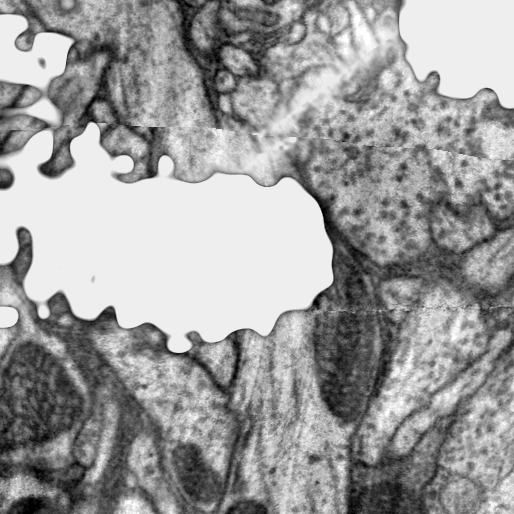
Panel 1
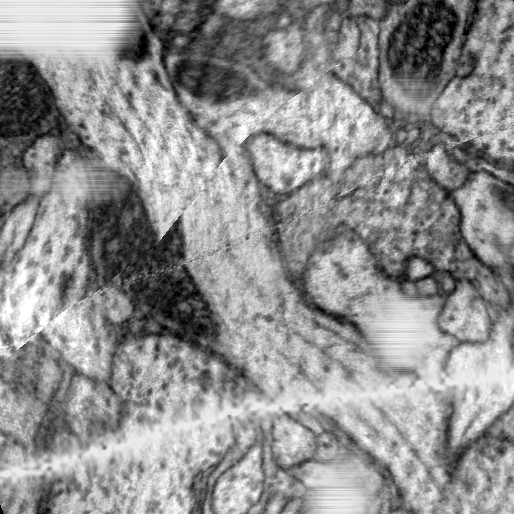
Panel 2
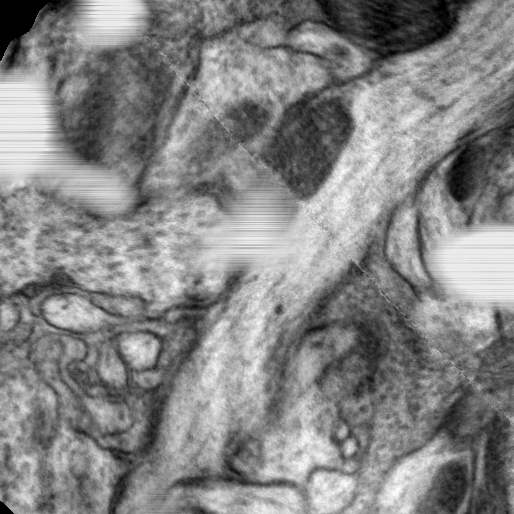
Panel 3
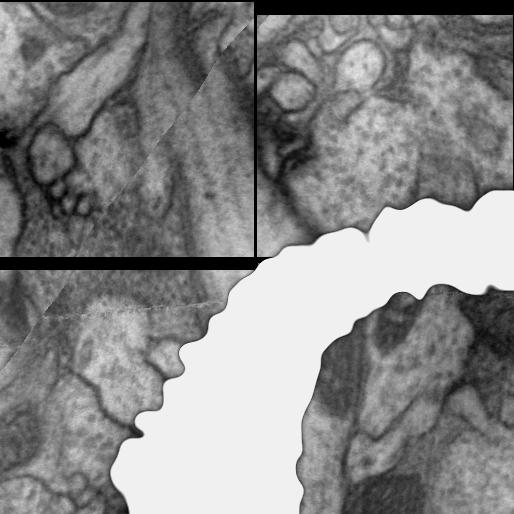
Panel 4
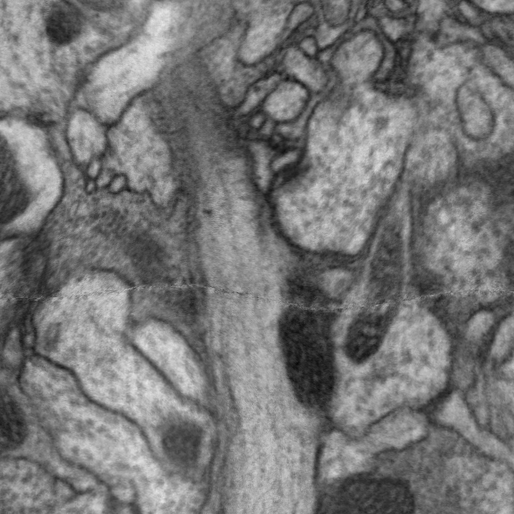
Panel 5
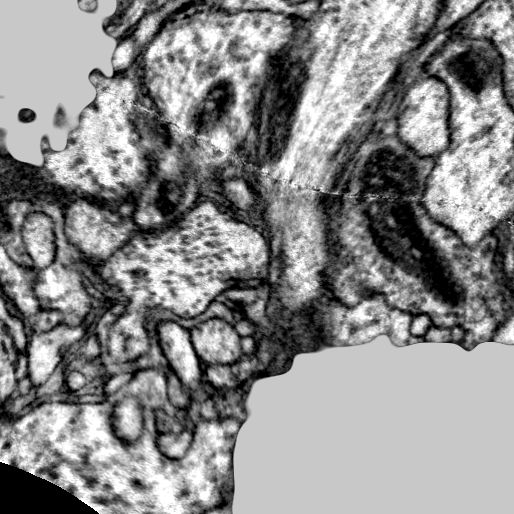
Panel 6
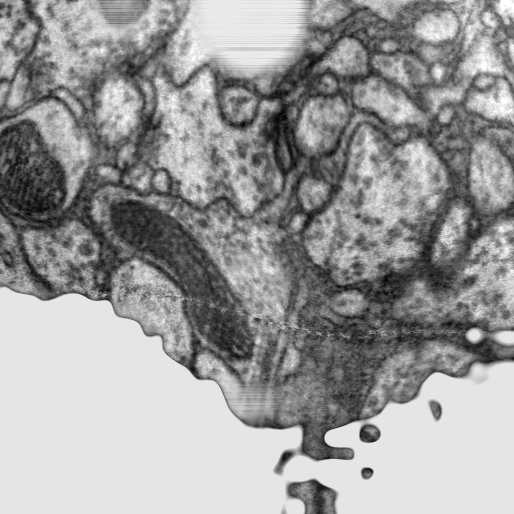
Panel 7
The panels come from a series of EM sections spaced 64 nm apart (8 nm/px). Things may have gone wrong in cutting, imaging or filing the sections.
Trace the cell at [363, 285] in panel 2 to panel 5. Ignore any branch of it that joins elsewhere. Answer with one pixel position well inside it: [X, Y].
[136, 149]

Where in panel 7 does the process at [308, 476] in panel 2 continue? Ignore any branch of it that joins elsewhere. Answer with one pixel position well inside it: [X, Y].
[390, 105]

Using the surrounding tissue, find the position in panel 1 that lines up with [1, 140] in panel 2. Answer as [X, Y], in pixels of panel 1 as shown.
[420, 486]

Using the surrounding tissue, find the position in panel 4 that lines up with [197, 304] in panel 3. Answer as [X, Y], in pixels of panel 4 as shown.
[294, 159]

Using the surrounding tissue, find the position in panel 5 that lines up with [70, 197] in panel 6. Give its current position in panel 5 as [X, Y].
[458, 167]

